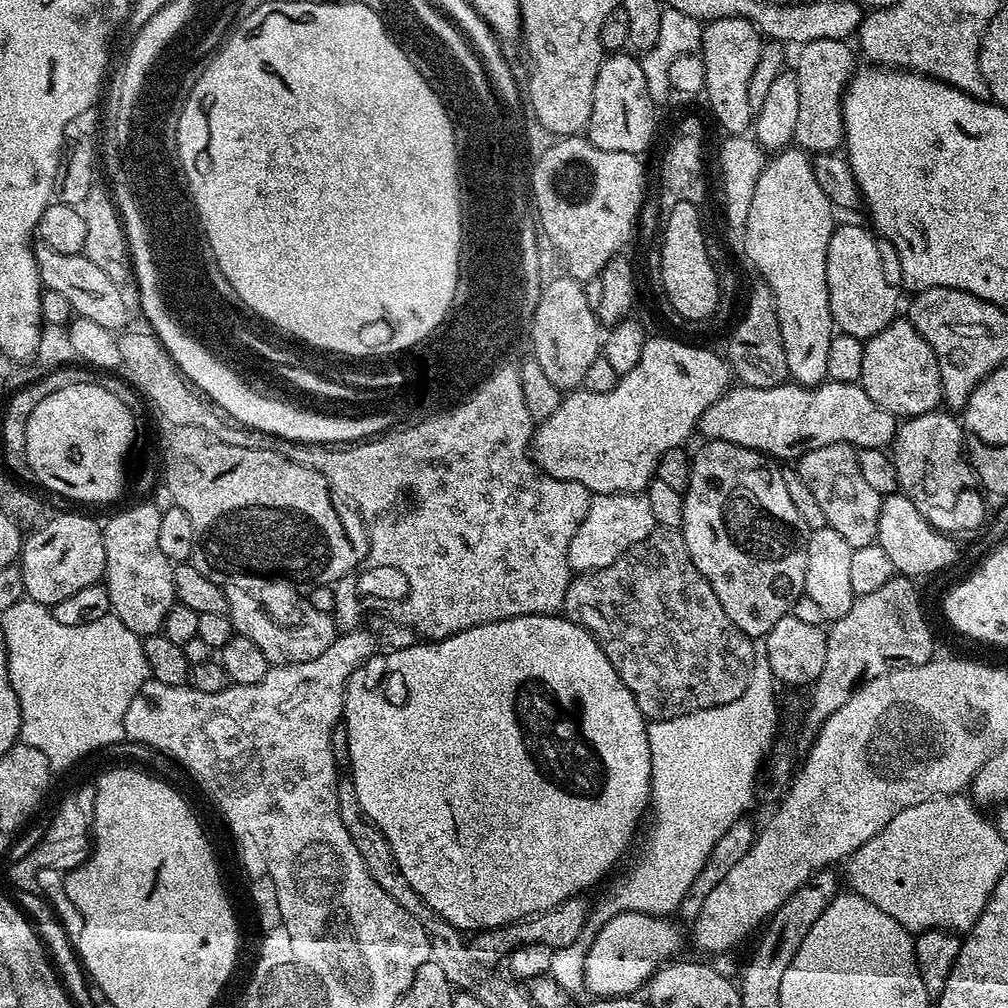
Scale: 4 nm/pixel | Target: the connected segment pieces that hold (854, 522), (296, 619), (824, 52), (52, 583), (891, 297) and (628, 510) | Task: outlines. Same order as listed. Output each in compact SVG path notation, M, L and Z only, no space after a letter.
M831 444L818 446L804 453L798 460L800 477L806 482L806 486L810 486L818 506L822 506L827 527L838 530L838 534L846 538L852 549L876 543L882 499L882 493L874 490L870 482L866 482L866 477L858 466L856 453L857 449L851 444Z
M237 572L229 575L223 585L233 629L250 638L266 654L269 665L310 662L336 640L337 621L329 613L316 609L307 595L296 589L299 587L295 583L268 574Z
M836 39L786 42L782 46L785 67L795 73L798 82L798 122L793 143L810 154L839 149L844 136L843 92L858 66L855 49L847 41Z
M64 512L48 520L32 537L23 541L18 557L27 599L49 606L86 590L86 586L104 580L106 546L101 521L91 520L80 512Z
M856 224L833 227L826 254L826 282L832 323L839 331L862 341L881 332L898 316L896 292L884 273L884 260L876 245L877 237L865 228L859 228Z
M601 492L593 495L590 506L586 510L586 518L582 518L582 526L570 538L568 561L573 573L593 572L610 566L630 546L642 542L657 527L656 519L650 510L647 495L640 492Z

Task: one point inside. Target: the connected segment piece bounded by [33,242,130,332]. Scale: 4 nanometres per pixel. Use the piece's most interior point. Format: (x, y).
(93, 294)

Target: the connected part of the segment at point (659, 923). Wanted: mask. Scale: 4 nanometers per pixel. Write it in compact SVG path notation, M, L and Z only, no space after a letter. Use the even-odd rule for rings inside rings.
M620 912L610 922L600 927L600 933L592 940L586 954L584 967L584 988L592 991L596 998L630 996L639 993L645 984L660 968L664 967L677 954L680 948L680 932L672 925L671 919L662 916L647 916L637 912Z

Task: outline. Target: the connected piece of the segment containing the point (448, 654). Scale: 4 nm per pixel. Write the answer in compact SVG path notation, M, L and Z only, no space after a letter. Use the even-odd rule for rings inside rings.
M560 614L550 616L515 616L509 620L495 620L493 624L479 624L448 636L444 640L431 642L417 642L406 649L398 649L392 652L371 656L365 664L356 670L356 673L348 680L344 687L344 715L342 723L349 734L349 765L350 778L354 782L354 790L358 790L358 802L362 802L362 810L372 821L378 831L390 842L390 850L394 850L394 858L398 858L398 870L402 870L406 882L418 890L418 894L431 908L434 909L446 922L459 930L476 928L475 930L491 930L500 928L504 924L512 924L515 920L521 920L527 916L533 916L547 908L558 906L562 901L569 900L572 896L587 893L587 888L592 888L620 859L640 824L640 819L645 816L652 795L652 767L650 766L650 742L648 741L648 724L646 718L638 710L638 706L632 697L632 691L625 686L622 678L610 666L610 658L606 658L604 651L598 646L598 642L588 633L586 628L581 628L574 621Z

